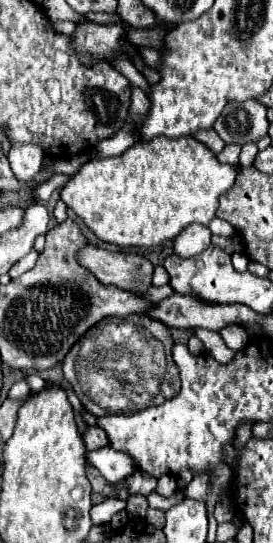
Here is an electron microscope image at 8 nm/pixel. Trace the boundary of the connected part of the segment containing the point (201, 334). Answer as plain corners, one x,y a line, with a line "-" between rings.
196,329
194,335
204,343
206,351
208,351
216,361
220,361
220,365
224,365
224,363
228,365
228,363
234,359
234,353
224,345
220,333
208,331
208,329

